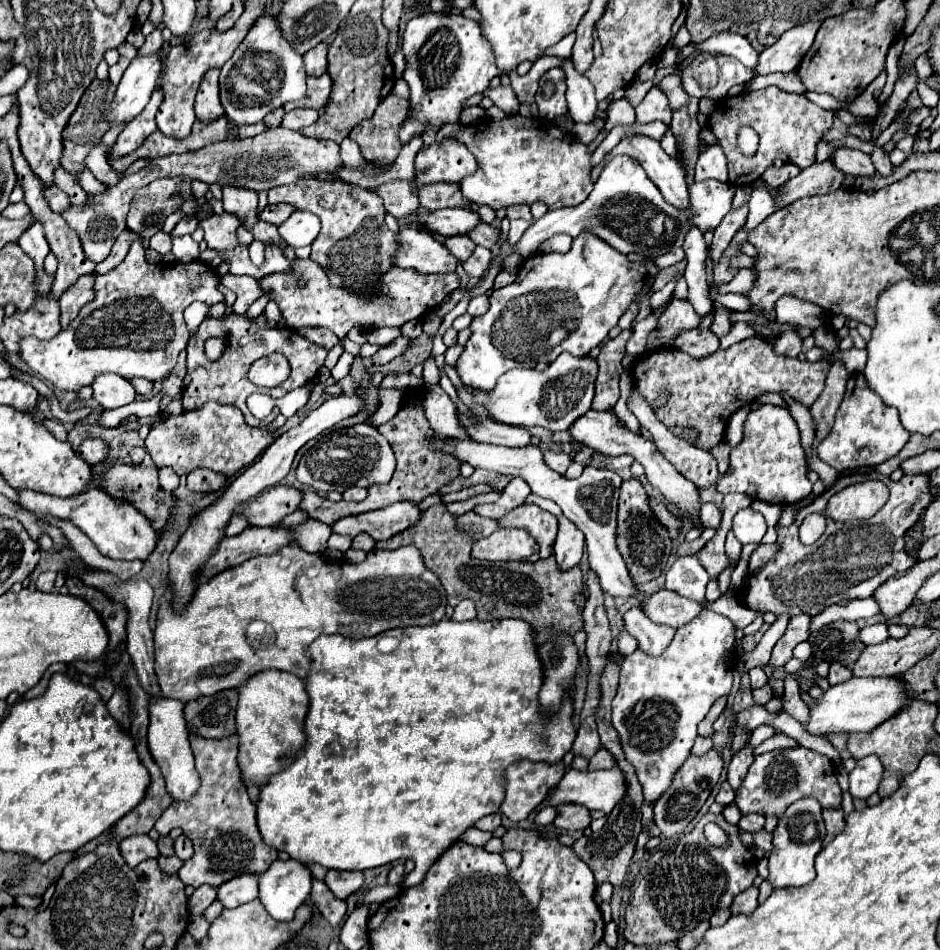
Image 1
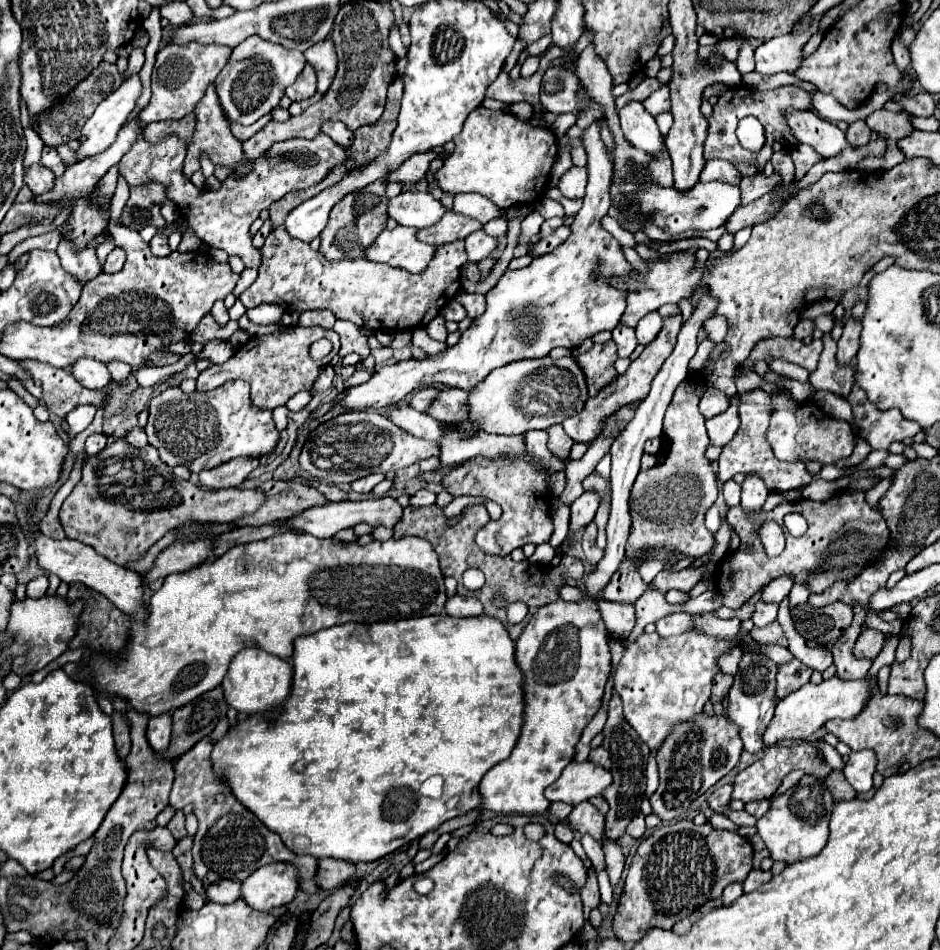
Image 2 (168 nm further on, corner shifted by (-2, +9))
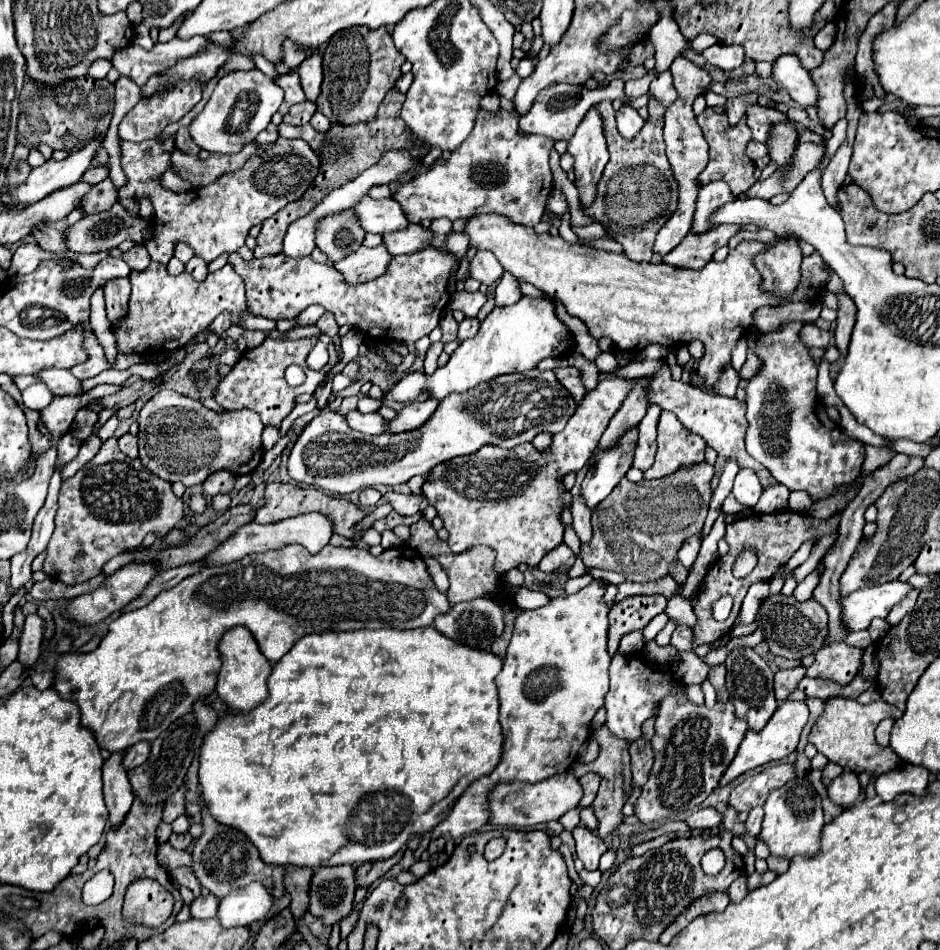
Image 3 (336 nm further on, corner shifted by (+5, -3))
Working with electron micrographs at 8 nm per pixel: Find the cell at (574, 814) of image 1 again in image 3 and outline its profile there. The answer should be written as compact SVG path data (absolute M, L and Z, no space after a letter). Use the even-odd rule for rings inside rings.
M583 824L575 826L573 838L575 838L575 844L577 844L577 856L585 864L585 870L597 870L599 858L607 850L605 842L597 836L597 832L589 830Z

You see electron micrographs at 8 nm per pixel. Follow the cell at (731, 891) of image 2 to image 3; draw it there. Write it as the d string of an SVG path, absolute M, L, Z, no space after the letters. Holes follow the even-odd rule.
M741 876L739 880L735 880L735 884L731 884L731 888L727 890L727 896L733 904L741 902L747 896L747 886L745 886L745 876Z

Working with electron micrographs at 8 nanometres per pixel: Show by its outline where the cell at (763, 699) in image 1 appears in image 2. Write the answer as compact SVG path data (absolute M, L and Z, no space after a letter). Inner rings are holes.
M800 660L782 664L780 670L778 670L778 676L776 676L776 682L778 682L776 696L786 698L790 692L794 692L800 686L804 686L810 680L810 674L812 674L812 668L808 668Z

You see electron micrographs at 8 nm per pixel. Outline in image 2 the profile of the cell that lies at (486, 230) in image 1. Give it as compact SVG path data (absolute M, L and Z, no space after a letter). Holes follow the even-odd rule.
M446 212L446 216L442 216L442 220L430 228L422 228L416 232L418 240L424 240L426 244L432 246L442 246L454 240L462 240L468 234L480 230L482 224L474 218L456 214L456 212Z

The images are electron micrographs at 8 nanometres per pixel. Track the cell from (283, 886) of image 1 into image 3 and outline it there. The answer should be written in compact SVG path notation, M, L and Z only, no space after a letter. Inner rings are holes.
M251 882L245 888L231 890L219 904L219 922L225 928L231 926L251 926L253 922L265 920L273 906L271 892L259 884Z

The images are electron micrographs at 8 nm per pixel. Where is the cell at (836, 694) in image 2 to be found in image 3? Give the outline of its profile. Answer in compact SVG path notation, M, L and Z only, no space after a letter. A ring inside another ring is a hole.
M787 700L787 702L779 704L779 708L775 710L775 714L771 716L771 720L767 722L767 726L761 732L757 732L757 734L747 732L743 744L739 746L739 754L735 754L735 760L733 760L731 768L727 768L727 772L723 774L721 786L729 784L731 780L735 780L739 774L745 774L747 770L753 770L753 768L759 768L763 764L781 760L781 758L789 756L791 752L795 752L797 744L799 744L799 734L805 728L807 720L809 720L809 708L807 708L805 702Z

